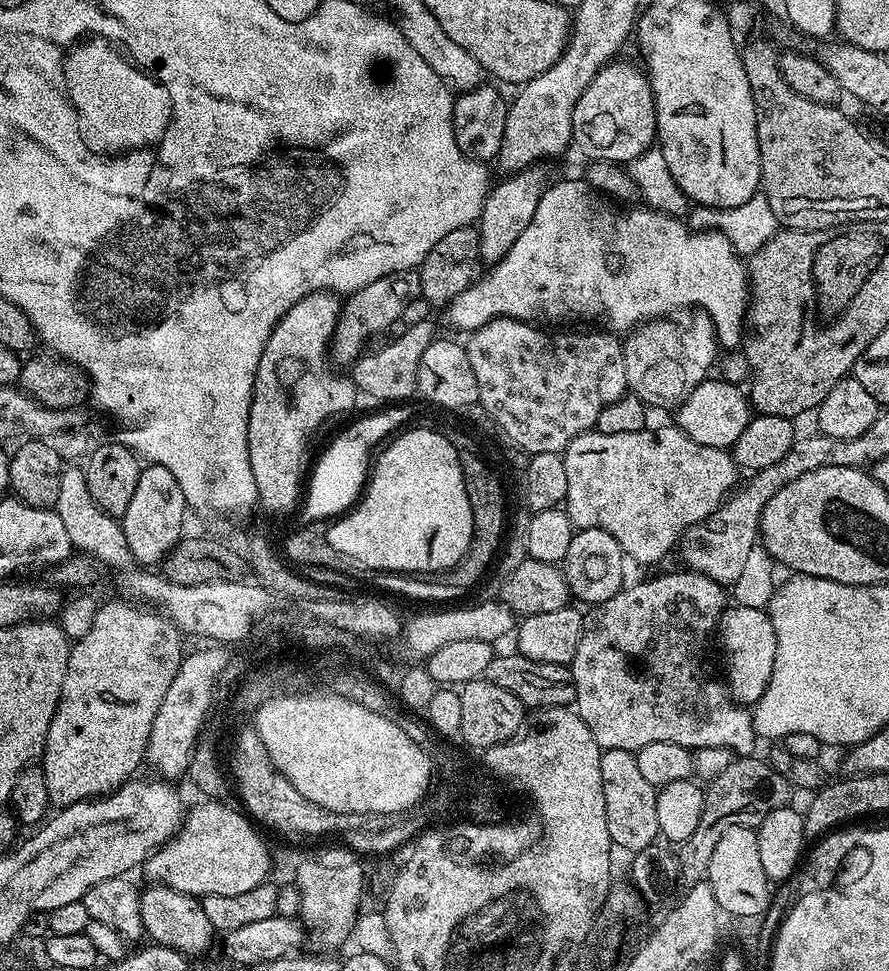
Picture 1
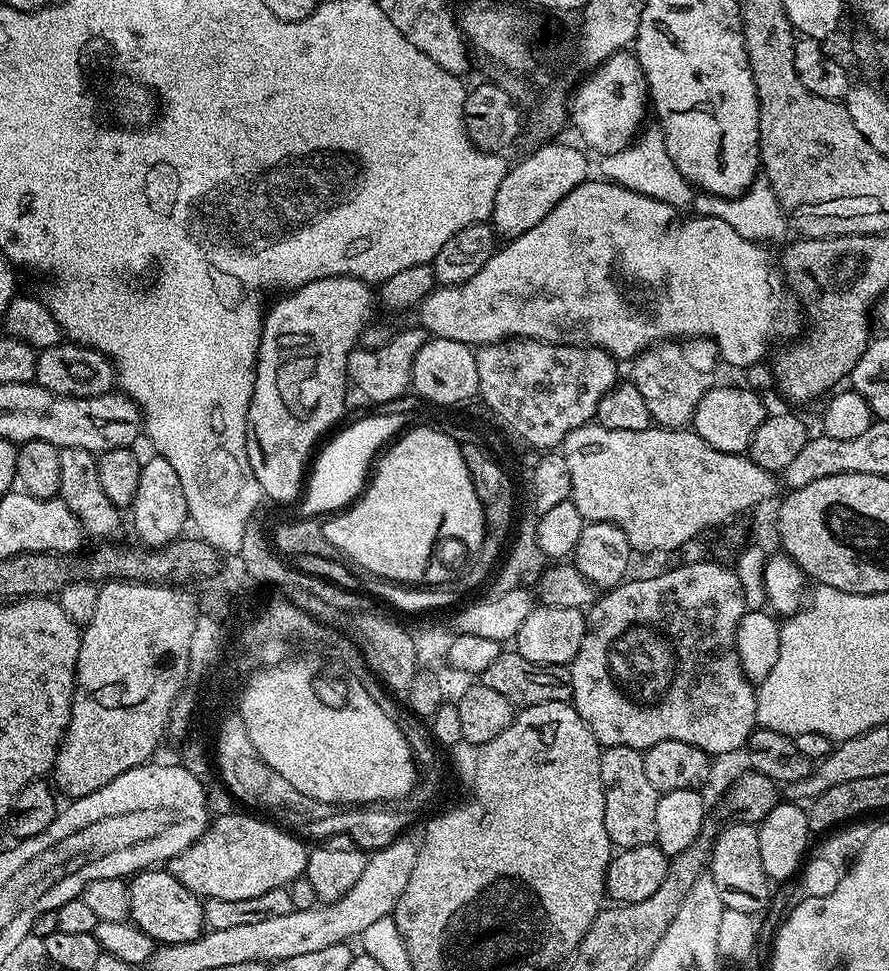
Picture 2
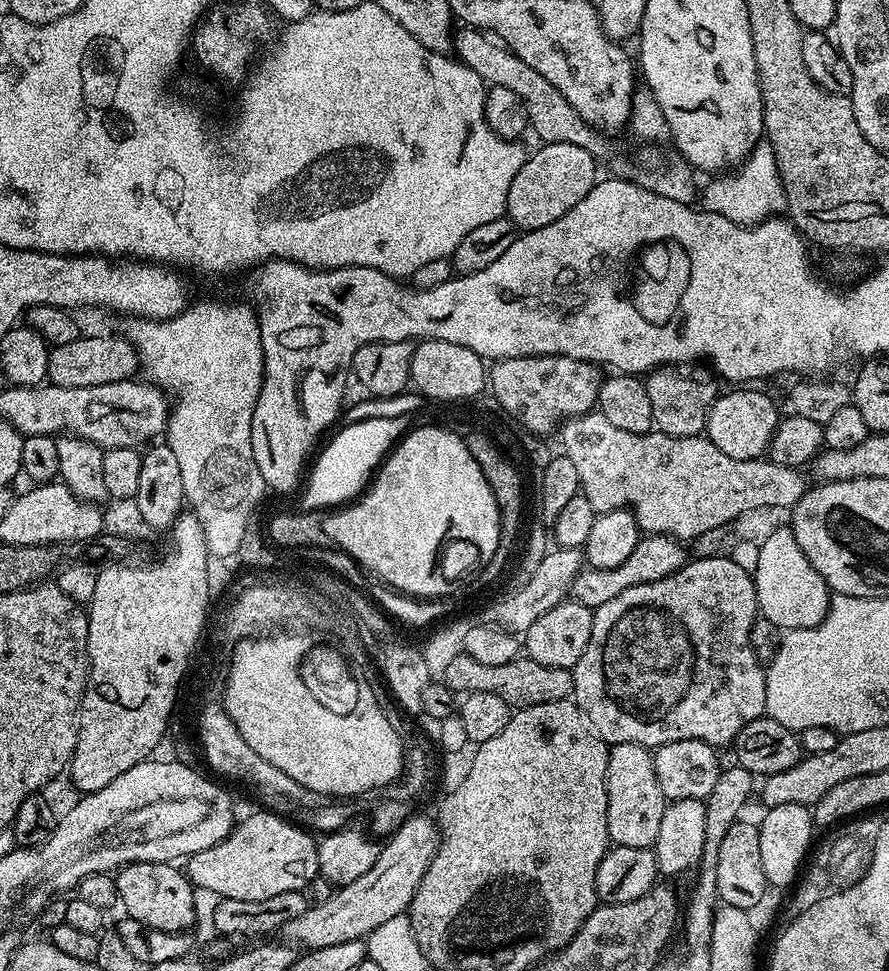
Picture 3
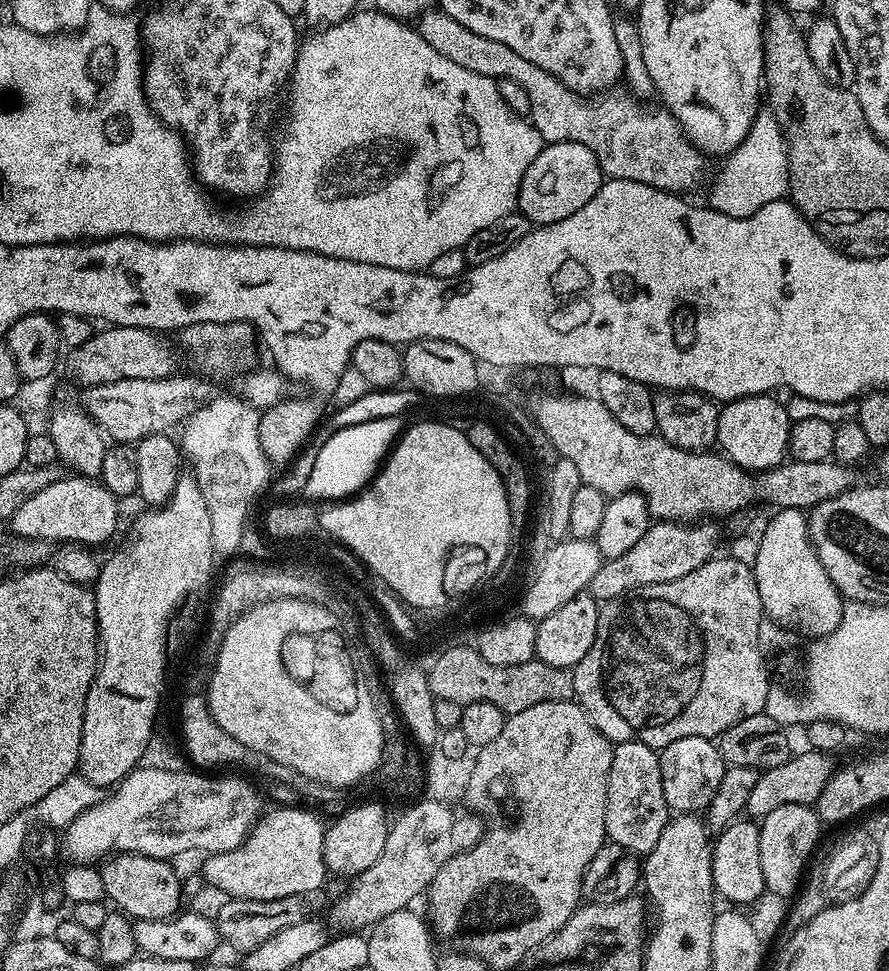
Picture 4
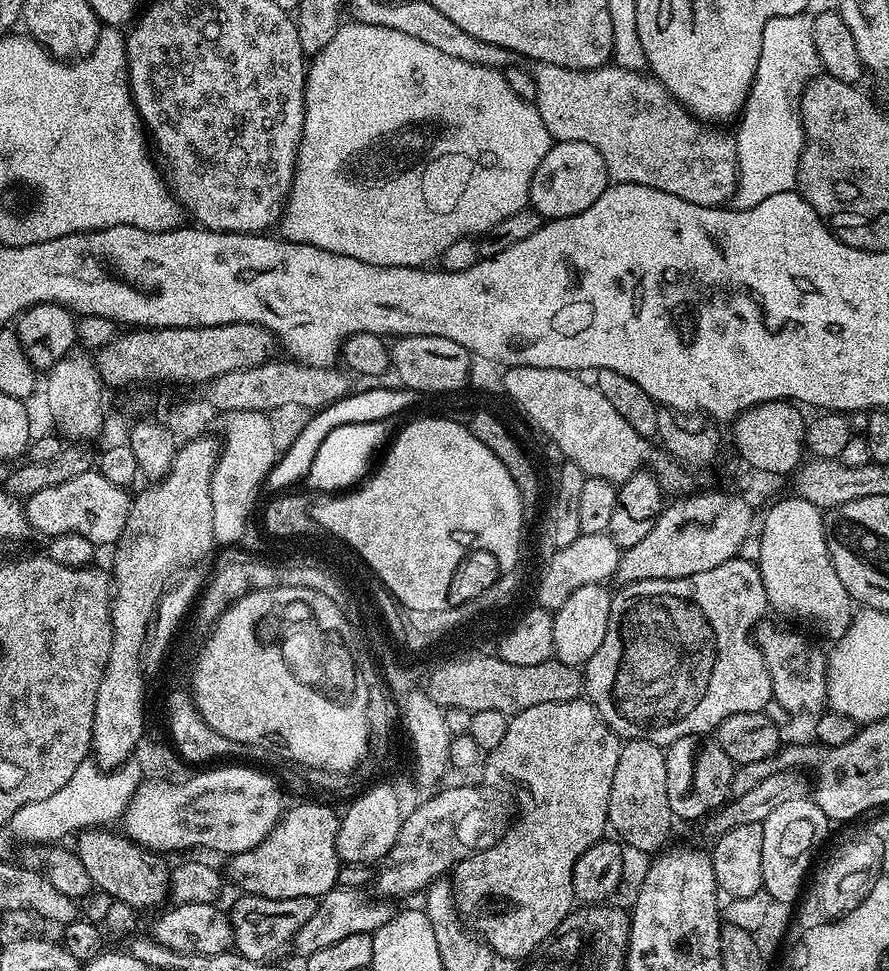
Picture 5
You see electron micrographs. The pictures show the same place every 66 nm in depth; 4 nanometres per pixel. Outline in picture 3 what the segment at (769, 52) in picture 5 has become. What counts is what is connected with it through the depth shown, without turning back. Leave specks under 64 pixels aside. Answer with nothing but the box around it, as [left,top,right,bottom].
[699,142,788,224]

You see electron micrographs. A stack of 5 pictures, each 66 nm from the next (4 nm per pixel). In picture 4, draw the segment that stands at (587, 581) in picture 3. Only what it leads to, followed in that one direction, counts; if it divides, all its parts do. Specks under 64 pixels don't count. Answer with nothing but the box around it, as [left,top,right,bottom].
[590,518,720,602]

